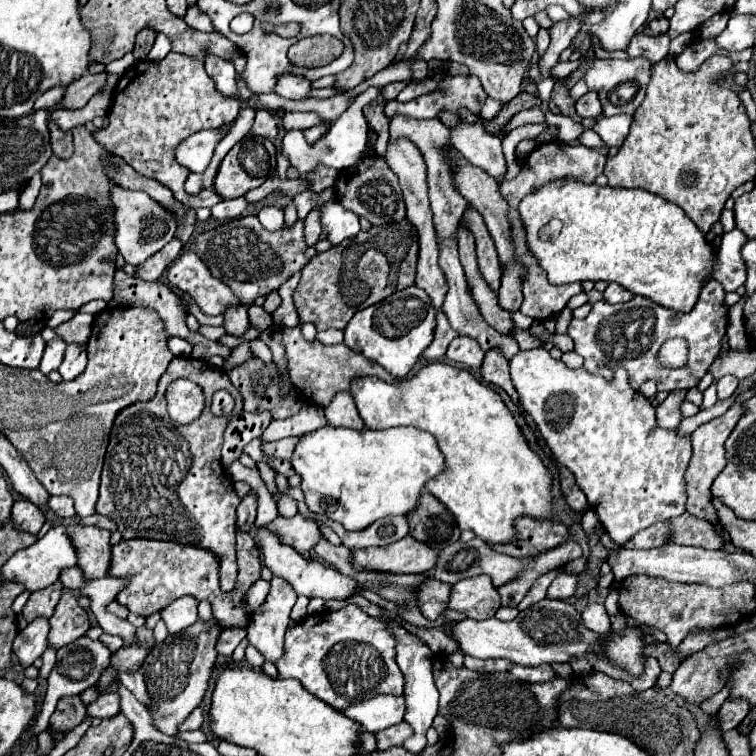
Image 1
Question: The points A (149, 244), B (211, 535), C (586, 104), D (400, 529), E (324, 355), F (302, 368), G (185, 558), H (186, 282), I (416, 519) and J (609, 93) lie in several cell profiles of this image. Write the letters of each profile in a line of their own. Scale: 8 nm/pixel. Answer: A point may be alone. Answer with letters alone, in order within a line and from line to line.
A
B
C
D
E F
G
H
I
J

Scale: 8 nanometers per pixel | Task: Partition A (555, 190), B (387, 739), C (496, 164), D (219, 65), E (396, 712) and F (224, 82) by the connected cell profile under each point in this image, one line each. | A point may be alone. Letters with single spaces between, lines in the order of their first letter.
A
B
C
D F
E

